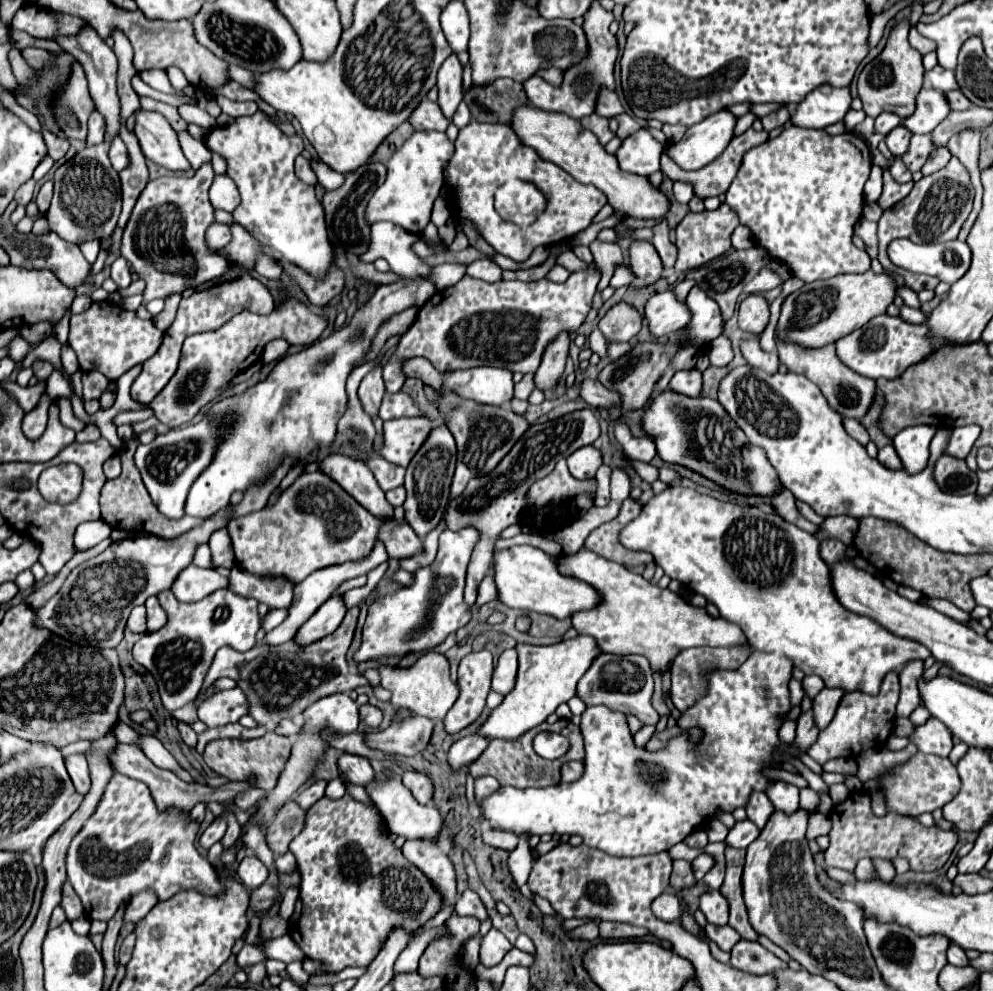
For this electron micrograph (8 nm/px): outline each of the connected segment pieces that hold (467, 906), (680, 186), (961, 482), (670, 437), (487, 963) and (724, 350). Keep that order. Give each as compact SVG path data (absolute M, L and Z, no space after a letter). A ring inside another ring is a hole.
M466 889L460 895L460 899L456 901L456 915L460 915L460 917L476 917L478 921L486 921L488 919L486 907L482 905L480 897L470 889Z
M676 181L676 183L674 183L674 197L676 197L680 203L688 203L688 201L694 197L694 187L692 187L692 183Z
M942 455L934 465L934 481L944 493L970 495L976 491L976 473L966 467L966 461Z
M666 389L656 395L650 405L644 407L642 429L648 437L654 439L656 453L662 461L692 469L730 493L770 499L782 489L776 469L772 469L768 463L764 449L752 447L752 443L748 443L744 431L732 423L732 417L726 415L718 399L686 397ZM704 419L708 419L706 429L702 427Z
M490 929L488 935L482 939L480 943L480 963L484 967L494 967L500 963L500 959L512 949L510 941L498 931L498 929Z
M718 337L718 339L712 339L712 343L706 347L706 355L710 359L710 365L716 365L716 367L722 367L722 365L728 365L730 359L732 359L732 345L726 337Z

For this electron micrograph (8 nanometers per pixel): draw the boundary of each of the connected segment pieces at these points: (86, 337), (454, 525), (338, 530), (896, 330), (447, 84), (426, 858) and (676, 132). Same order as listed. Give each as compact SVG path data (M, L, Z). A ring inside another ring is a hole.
M102 301L92 303L92 307L70 319L70 337L68 345L76 351L82 371L100 371L108 381L118 381L128 369L138 363L144 363L152 357L162 343L162 331L154 327L152 321L138 319L134 311L126 311L120 305Z
M582 409L582 411L572 411L566 413L558 419L546 421L546 423L534 423L528 427L528 431L514 443L512 451L498 463L496 471L470 479L466 489L462 491L460 497L452 499L444 521L448 529L464 529L464 527L474 527L480 533L480 539L474 547L470 565L468 565L468 575L466 575L466 591L464 599L468 605L474 605L476 601L476 591L484 575L488 573L488 567L492 565L492 553L494 553L494 543L498 541L500 533L518 523L520 515L524 513L524 499L528 495L528 487L542 479L544 475L550 475L554 471L554 465L558 459L572 455L576 449L592 445L600 435L600 415L598 411L594 413L592 409Z
M302 473L288 489L284 489L274 505L266 505L264 509L234 517L228 523L228 535L232 539L232 547L236 553L236 563L250 571L256 577L286 577L290 583L300 583L312 571L322 567L340 565L346 561L360 561L372 553L372 543L376 541L378 529L382 521L370 515L362 505L358 505L340 485L332 483L324 473Z
M880 315L874 317L868 325L848 333L846 337L836 341L836 355L838 359L856 371L858 375L870 377L870 379L896 379L900 373L904 373L910 365L920 363L930 353L930 341L926 337L928 329L926 325L912 325L902 321L900 317Z
M450 55L438 71L438 105L446 119L452 119L458 103L462 101L462 65L456 55Z
M408 839L402 845L402 853L408 861L412 861L420 871L424 871L434 887L444 897L444 903L454 903L456 895L456 879L454 867L448 855L440 851L440 847L430 839Z
M664 125L662 131L668 137L668 141L680 141L682 135L686 133L686 127L683 125Z

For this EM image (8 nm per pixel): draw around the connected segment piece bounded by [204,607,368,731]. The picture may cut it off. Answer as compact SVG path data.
M358 607L346 613L344 621L332 635L312 643L312 647L300 647L294 643L294 639L280 647L268 647L266 643L258 643L248 653L238 653L232 647L222 647L216 653L214 663L204 679L204 687L208 687L220 677L236 679L238 687L246 693L250 701L250 715L262 727L272 731L278 725L278 721L298 717L308 705L316 703L322 697L328 697L332 693L346 693L356 687L368 685L366 677L350 675L346 661L346 653L356 629L356 619Z

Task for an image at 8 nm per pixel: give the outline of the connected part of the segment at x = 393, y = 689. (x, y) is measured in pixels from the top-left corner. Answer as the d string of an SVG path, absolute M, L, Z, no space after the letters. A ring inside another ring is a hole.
M433 650L416 661L412 669L396 669L396 667L380 667L382 687L392 693L392 705L394 709L408 709L412 715L422 715L428 719L444 719L444 715L450 711L450 707L456 703L460 689L450 679L450 665L446 656Z

